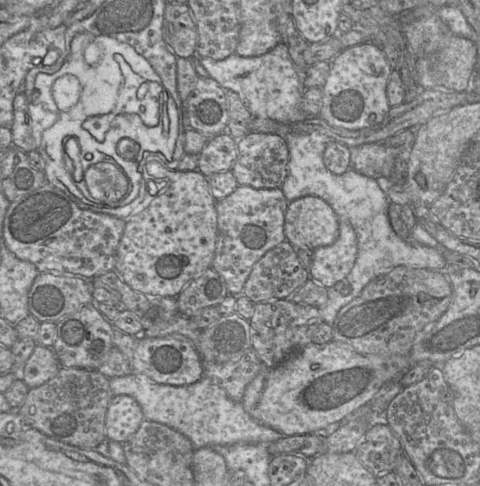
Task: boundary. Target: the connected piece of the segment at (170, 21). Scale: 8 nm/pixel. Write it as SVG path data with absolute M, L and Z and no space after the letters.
M166 3L163 39L177 57L190 58L196 55L197 27L186 3Z

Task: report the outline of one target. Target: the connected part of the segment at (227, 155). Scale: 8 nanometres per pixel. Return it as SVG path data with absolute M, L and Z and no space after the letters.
M228 132L209 138L198 155L198 168L203 175L231 170L237 158L237 140Z

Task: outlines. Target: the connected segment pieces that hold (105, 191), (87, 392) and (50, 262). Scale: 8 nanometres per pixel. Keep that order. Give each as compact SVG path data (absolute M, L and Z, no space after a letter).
M115 160L92 164L85 171L83 180L77 182L77 187L86 199L103 208L116 208L128 204L130 202L130 191L134 190L131 179L127 177L122 167Z
M60 367L52 379L37 388L28 390L17 412L26 425L45 435L69 445L93 450L106 439L105 418L112 397L109 378L99 371Z
M46 182L40 188L10 203L4 218L3 239L19 259L33 263L40 273L80 276L91 280L115 269L116 252L126 220L84 210L59 188Z

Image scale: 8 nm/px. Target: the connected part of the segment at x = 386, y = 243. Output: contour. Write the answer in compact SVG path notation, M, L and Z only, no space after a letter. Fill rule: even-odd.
M287 134L283 138L289 150L289 162L287 177L280 188L288 202L304 196L320 197L340 219L346 220L353 227L357 236L357 257L353 268L343 280L327 288L328 300L324 306L318 308L325 323L332 325L338 311L358 297L369 282L397 266L430 270L443 270L447 266L441 248L406 241L393 230L387 214L391 202L385 193L390 182L364 176L353 169L341 175L330 172L323 162L323 154L332 139L324 134ZM344 285L350 285L347 295L340 293Z

